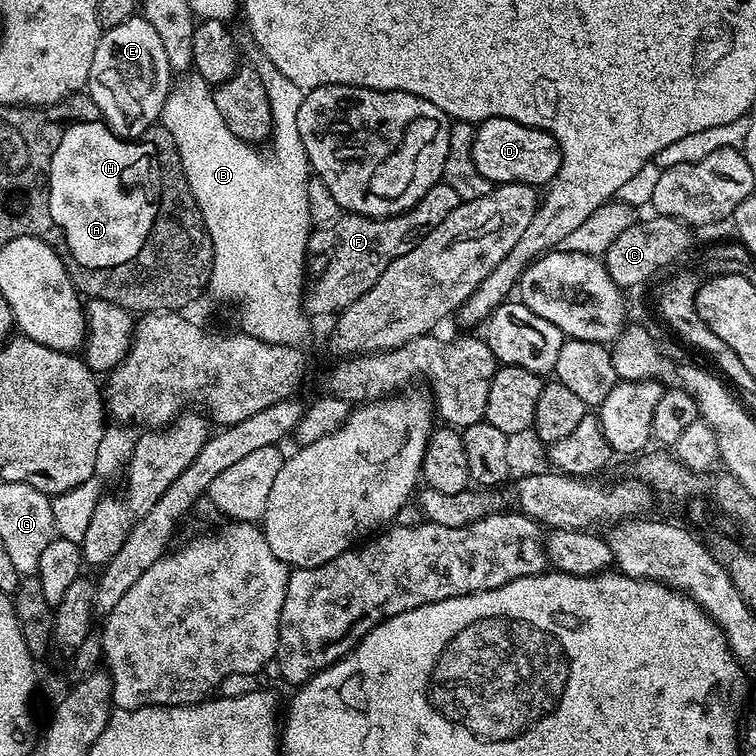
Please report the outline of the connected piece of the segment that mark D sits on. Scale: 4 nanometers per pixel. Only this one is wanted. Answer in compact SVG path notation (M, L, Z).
M490 118L489 120L479 121L476 124L474 166L478 166L478 174L482 174L482 178L486 178L494 186L497 184L547 186L564 168L564 163L562 162L562 154L560 153L558 142L548 132L544 132L540 128L522 126L510 118Z

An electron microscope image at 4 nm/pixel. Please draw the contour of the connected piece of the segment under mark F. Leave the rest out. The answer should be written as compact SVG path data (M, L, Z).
M441 182L430 186L430 190L426 190L420 203L415 204L411 210L397 216L370 218L369 216L340 214L333 224L328 224L325 228L317 227L308 237L308 250L312 254L324 252L324 273L313 284L311 281L302 300L303 311L312 318L328 315L331 317L333 314L343 312L358 298L362 298L362 294L366 294L366 290L370 290L370 286L374 286L374 282L378 282L378 278L382 278L382 270L386 270L386 266L390 266L390 262L394 262L394 258L402 258L402 254L414 250L414 246L418 246L420 239L426 234L430 234L430 230L434 230L434 226L438 226L438 222L443 222L453 210L458 210L461 202L458 193L449 184Z

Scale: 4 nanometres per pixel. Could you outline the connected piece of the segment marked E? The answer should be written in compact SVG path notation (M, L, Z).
M137 14L122 22L122 26L109 28L101 35L94 50L94 62L90 66L86 95L92 100L103 121L117 136L140 138L150 125L159 121L160 112L164 109L173 84L174 73L166 62L166 49L162 47L162 38L158 38L154 26L150 26L150 22L146 22L143 15Z

